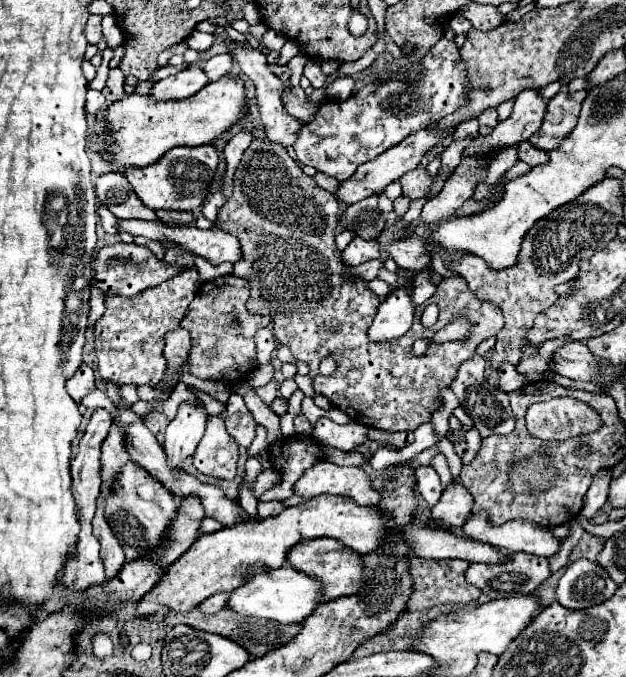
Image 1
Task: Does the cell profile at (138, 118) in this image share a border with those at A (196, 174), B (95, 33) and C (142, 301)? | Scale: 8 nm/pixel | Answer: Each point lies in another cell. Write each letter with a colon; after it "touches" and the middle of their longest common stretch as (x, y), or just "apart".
A: touches (166, 152)
B: apart
C: apart

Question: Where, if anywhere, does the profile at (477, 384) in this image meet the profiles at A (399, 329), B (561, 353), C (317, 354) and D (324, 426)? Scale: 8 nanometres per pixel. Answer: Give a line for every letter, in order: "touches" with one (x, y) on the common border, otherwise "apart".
A: apart
B: apart
C: touches (459, 367)
D: apart

